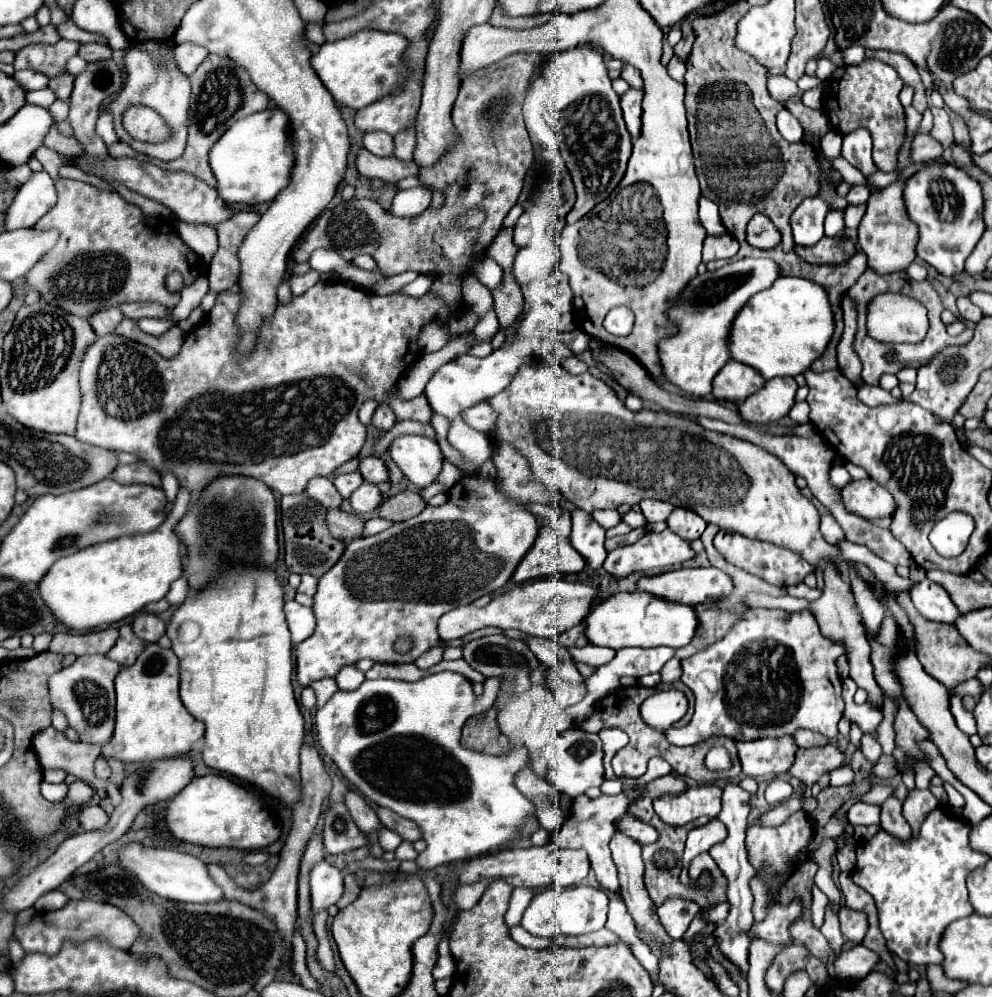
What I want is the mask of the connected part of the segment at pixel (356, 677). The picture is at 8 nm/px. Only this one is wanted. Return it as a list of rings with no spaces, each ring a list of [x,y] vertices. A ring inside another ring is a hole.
[[[352,663],[340,669],[340,673],[336,675],[336,683],[342,691],[350,691],[350,689],[358,689],[358,685],[364,681],[364,673]]]

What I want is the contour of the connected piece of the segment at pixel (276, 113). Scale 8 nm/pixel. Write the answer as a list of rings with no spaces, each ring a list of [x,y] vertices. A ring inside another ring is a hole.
[[[278,107],[242,117],[242,121],[236,121],[210,151],[210,167],[218,181],[218,195],[226,203],[258,205],[274,201],[276,195],[288,187],[294,161],[290,121]]]

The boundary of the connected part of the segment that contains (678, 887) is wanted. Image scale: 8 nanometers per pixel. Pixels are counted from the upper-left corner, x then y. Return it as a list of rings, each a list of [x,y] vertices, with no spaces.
[[[628,811],[630,815],[638,817],[640,821],[652,825],[658,829],[658,841],[652,843],[652,845],[646,845],[642,847],[642,859],[644,859],[644,865],[646,865],[646,873],[644,873],[644,883],[646,883],[646,889],[650,893],[650,899],[654,901],[654,905],[662,905],[662,901],[666,901],[666,897],[690,897],[694,899],[700,907],[704,905],[718,905],[718,903],[724,903],[726,901],[726,877],[722,877],[722,887],[714,889],[714,891],[708,891],[708,901],[706,901],[706,891],[692,891],[688,893],[688,889],[678,881],[678,875],[682,871],[682,851],[684,851],[684,841],[686,841],[686,833],[692,829],[692,825],[684,825],[684,827],[670,827],[666,823],[662,823],[658,819],[658,815],[652,811]]]

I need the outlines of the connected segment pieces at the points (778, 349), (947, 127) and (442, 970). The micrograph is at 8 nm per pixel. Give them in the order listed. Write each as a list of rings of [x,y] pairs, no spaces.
[[[780,277],[770,289],[756,293],[750,303],[742,307],[742,313],[738,313],[738,317],[734,319],[734,333],[730,333],[730,353],[734,353],[732,359],[758,369],[764,379],[796,377],[810,369],[810,365],[824,353],[826,345],[832,339],[832,333],[834,315],[824,287],[800,277]]]
[[[933,106],[930,109],[933,114],[931,135],[946,149],[954,142],[949,115],[944,108]]]
[[[440,955],[438,969],[432,975],[436,979],[446,979],[446,977],[452,977],[452,973],[454,973],[454,959],[452,959],[452,955]]]

